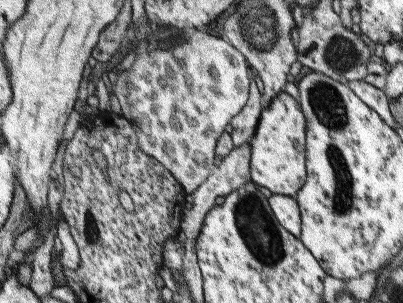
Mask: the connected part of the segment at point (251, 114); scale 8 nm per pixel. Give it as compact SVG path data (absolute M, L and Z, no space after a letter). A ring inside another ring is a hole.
M252 81L246 106L242 108L242 112L238 113L230 121L230 125L232 125L232 132L230 134L235 147L249 143L254 137L256 126L258 126L258 121L260 120L260 114L263 111L261 102L260 91L256 83Z

